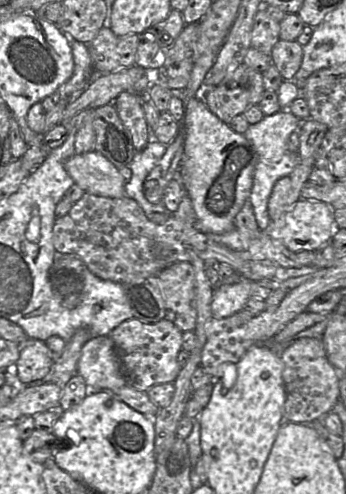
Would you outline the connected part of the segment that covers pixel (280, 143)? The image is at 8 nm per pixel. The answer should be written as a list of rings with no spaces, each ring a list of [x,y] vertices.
[[[281,109],[275,114],[264,115],[263,119],[256,124],[249,124],[248,129],[243,133],[254,147],[257,155],[249,201],[252,205],[258,227],[262,231],[267,231],[270,225],[268,200],[275,183],[280,178],[292,173],[300,162],[298,152],[292,152],[289,149],[289,137],[292,132],[296,132],[299,129],[300,122],[299,118],[290,111]]]

